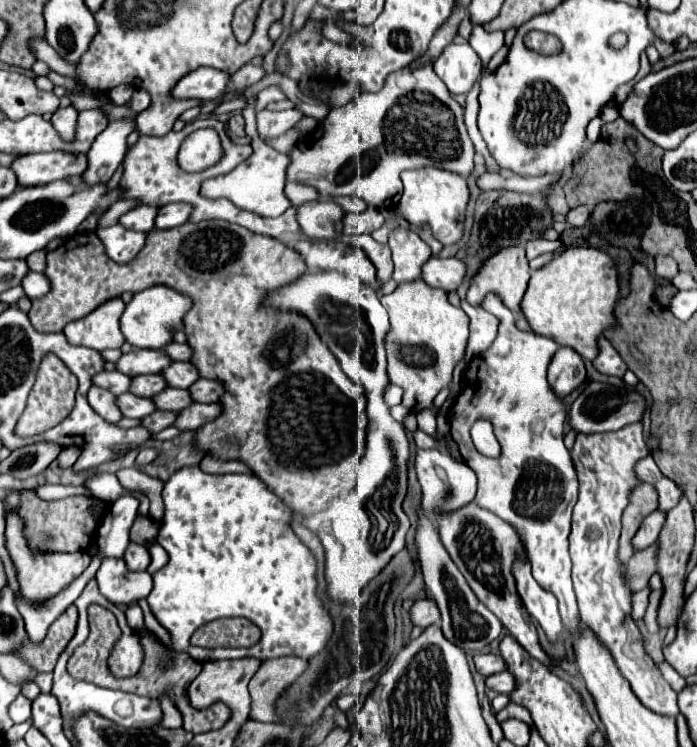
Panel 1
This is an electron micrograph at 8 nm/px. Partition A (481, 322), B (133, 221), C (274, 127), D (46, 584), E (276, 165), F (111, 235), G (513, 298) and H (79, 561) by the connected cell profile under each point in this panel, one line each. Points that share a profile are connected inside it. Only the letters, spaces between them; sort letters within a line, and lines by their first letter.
A
B
C
D H
E
F
G

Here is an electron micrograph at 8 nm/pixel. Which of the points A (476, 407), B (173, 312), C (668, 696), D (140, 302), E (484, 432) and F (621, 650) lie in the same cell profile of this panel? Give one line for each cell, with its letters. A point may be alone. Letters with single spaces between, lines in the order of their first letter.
A
B D
C F
E

